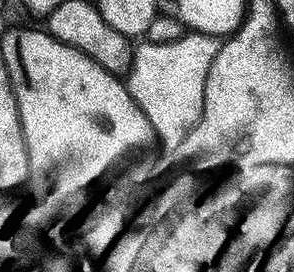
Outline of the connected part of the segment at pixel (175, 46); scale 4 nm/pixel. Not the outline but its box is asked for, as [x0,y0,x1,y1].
[125,30,221,154]

